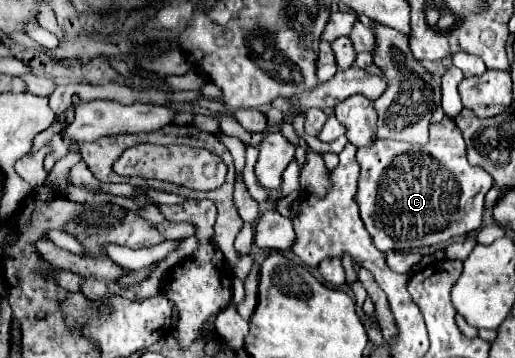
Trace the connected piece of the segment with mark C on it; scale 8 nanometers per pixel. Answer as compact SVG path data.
M444 116L442 122L430 126L430 142L426 146L376 138L370 146L360 148L356 158L362 168L356 202L360 206L362 222L368 234L372 236L374 246L380 252L390 252L390 250L408 252L408 250L420 250L448 242L450 238L460 234L462 220L474 208L476 194L480 194L480 212L482 212L484 194L492 188L492 176L488 176L488 172L484 172L482 168L468 164L462 132L456 126L456 122L448 116Z

